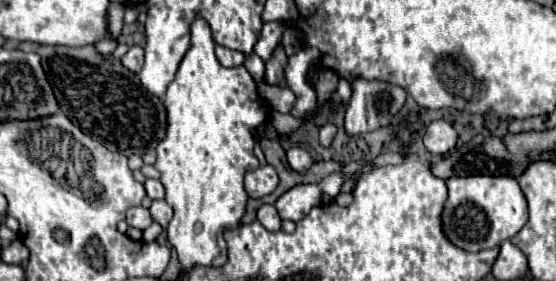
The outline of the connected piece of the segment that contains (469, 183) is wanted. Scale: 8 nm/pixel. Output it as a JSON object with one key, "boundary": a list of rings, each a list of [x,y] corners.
{"boundary":[[[468,175],[468,177],[450,177],[446,179],[448,185],[448,199],[442,209],[442,231],[448,241],[464,251],[482,251],[500,245],[506,239],[512,239],[528,221],[528,203],[512,175]]]}

